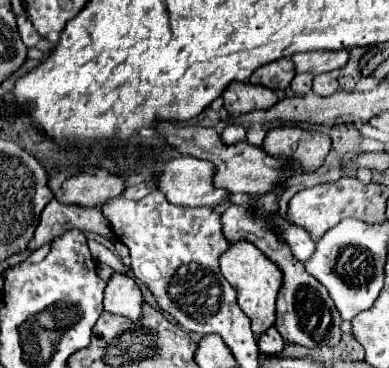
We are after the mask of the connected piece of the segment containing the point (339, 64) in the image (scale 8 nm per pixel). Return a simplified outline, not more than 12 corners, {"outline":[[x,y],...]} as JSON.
{"outline":[[348,50],[298,52],[296,72],[324,74],[344,68]]}

